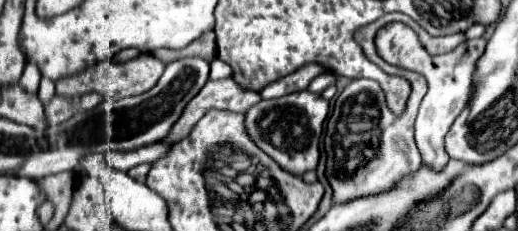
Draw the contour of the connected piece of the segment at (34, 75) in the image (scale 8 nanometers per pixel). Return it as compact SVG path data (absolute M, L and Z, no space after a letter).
M27 63L27 67L25 67L25 71L23 71L23 75L21 75L21 83L23 83L23 87L27 89L27 91L33 91L33 93L37 93L37 89L39 89L39 79L41 79L41 71L37 69L37 65L35 63Z

